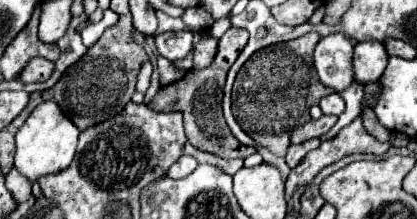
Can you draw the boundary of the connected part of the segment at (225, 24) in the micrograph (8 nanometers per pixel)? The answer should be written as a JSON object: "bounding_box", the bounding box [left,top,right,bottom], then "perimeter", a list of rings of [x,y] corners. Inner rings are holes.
{"bounding_box":[208,16,232,38],"perimeter":[[[226,16],[226,18],[222,18],[222,20],[216,20],[216,22],[208,28],[208,34],[220,38],[220,36],[230,28],[230,26],[232,26],[232,24],[230,24],[230,16]]]}

